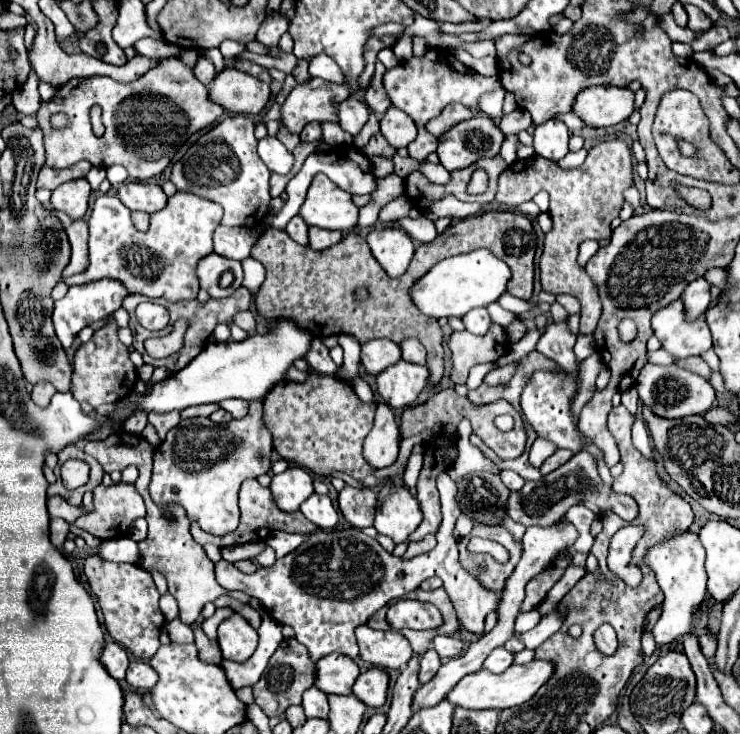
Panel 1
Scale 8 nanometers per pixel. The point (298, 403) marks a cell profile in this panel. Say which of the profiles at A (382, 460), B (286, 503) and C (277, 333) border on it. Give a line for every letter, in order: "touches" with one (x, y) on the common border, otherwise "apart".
A: touches (365, 438)
B: touches (306, 468)
C: touches (272, 388)

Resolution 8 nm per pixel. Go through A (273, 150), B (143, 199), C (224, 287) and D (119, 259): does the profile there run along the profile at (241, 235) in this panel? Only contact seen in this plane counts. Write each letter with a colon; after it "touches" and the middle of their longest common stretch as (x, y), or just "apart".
A: apart
B: apart
C: touches (226, 257)
D: touches (212, 237)

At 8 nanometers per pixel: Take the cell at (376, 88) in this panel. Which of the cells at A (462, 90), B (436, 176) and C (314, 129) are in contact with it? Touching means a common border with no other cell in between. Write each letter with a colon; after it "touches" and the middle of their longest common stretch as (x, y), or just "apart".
A: touches (386, 89)
B: apart
C: apart

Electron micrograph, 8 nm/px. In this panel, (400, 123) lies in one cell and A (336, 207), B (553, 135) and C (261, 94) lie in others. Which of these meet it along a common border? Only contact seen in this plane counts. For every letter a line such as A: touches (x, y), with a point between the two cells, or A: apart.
A: apart
B: apart
C: apart

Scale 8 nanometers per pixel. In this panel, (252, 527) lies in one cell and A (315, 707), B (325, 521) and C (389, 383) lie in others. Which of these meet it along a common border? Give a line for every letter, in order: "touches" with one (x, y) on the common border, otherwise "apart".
A: apart
B: touches (308, 519)
C: apart

